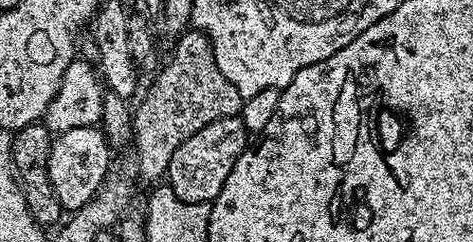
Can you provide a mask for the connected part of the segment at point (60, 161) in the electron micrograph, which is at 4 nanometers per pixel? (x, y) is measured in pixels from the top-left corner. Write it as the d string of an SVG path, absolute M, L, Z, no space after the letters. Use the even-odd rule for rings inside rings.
M96 126L66 130L53 139L48 155L50 186L54 186L54 194L65 213L71 214L86 206L86 202L90 202L90 198L94 198L104 181L109 179L108 163L112 156L108 151L108 137Z

